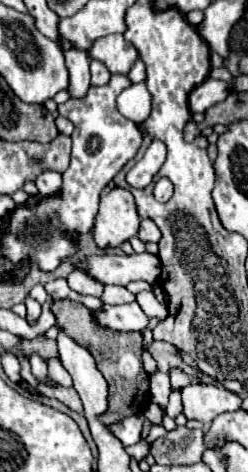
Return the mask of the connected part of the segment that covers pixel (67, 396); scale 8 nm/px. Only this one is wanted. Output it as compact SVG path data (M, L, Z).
M39 384L39 386L37 386L37 392L49 396L49 398L57 398L59 402L63 402L65 406L69 406L71 410L75 410L75 412L79 412L79 414L83 412L83 404L81 404L81 400L79 400L79 394L77 394L73 388L63 388L63 386L59 386L59 388L49 388L49 386L45 386L45 384Z

